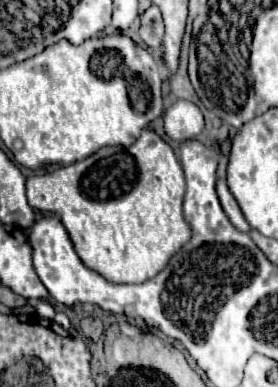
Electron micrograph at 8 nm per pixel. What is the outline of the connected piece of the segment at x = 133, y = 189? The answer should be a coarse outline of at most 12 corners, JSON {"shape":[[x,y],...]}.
{"shape":[[152,130],[26,178],[84,266],[140,284],[190,240]]}

